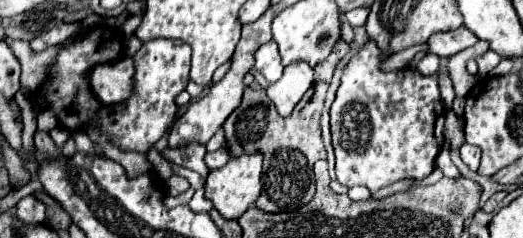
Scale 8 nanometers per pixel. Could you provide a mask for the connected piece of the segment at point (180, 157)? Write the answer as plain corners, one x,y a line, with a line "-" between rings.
188,144
184,148
178,148
178,150
170,150
166,148
164,150
164,158
178,164
178,166
184,166
184,168
190,168
194,172
198,172
202,178
208,176
208,166
204,162
204,154
206,154
206,148
200,146
200,144

